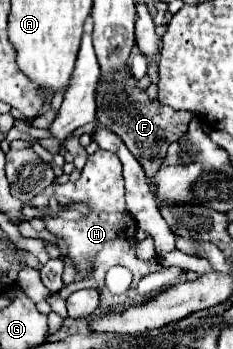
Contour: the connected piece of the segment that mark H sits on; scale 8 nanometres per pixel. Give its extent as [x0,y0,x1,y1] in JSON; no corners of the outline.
[31,151,165,287]

